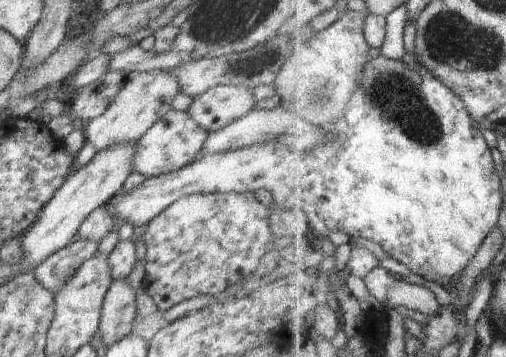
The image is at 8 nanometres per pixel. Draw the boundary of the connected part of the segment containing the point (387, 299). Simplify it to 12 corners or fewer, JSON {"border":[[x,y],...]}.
{"border":[[381,265],[364,280],[385,307],[404,306],[428,317],[442,305],[432,290]]}

